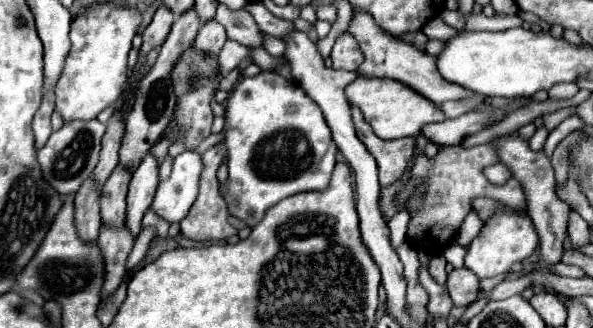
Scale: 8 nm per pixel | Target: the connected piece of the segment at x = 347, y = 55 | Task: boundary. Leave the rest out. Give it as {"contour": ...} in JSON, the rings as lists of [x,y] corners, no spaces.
{"contour":[[[344,32],[342,36],[338,36],[330,58],[332,58],[332,68],[356,70],[358,64],[362,64],[362,50],[358,48],[356,38],[350,32]]]}

